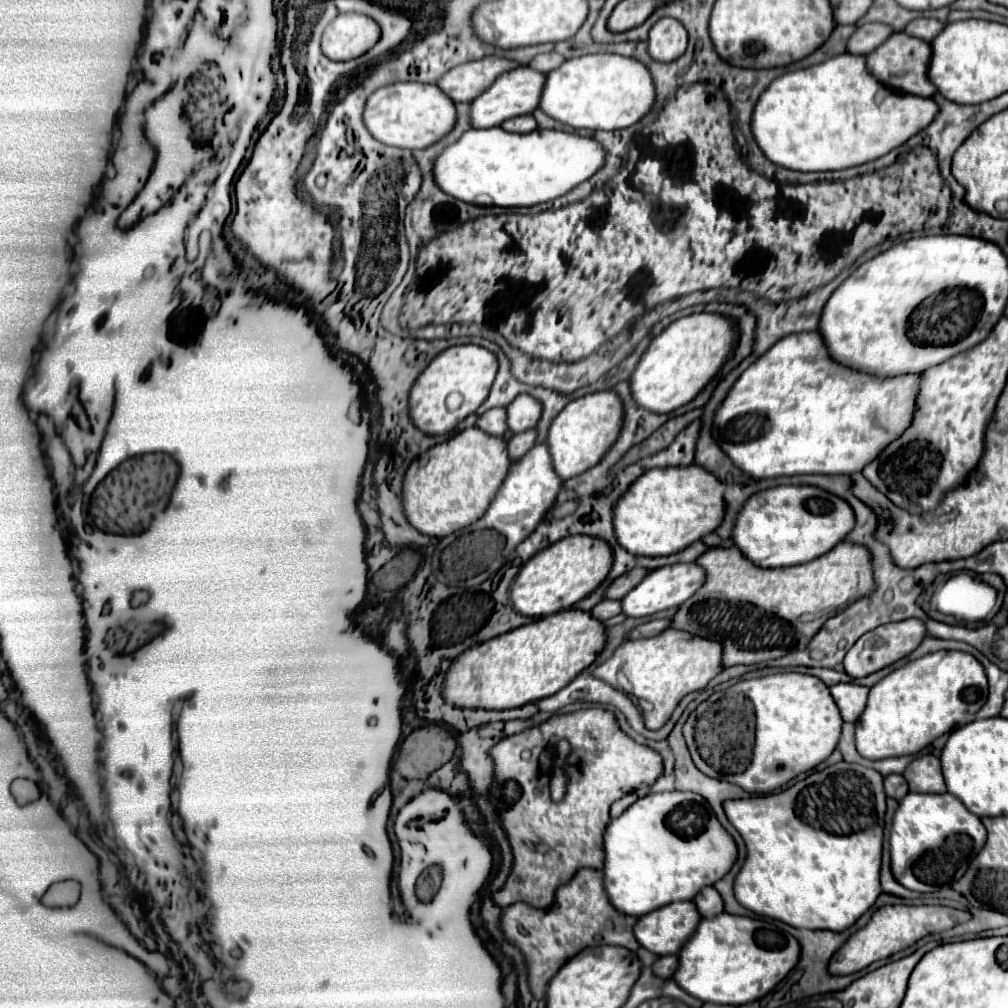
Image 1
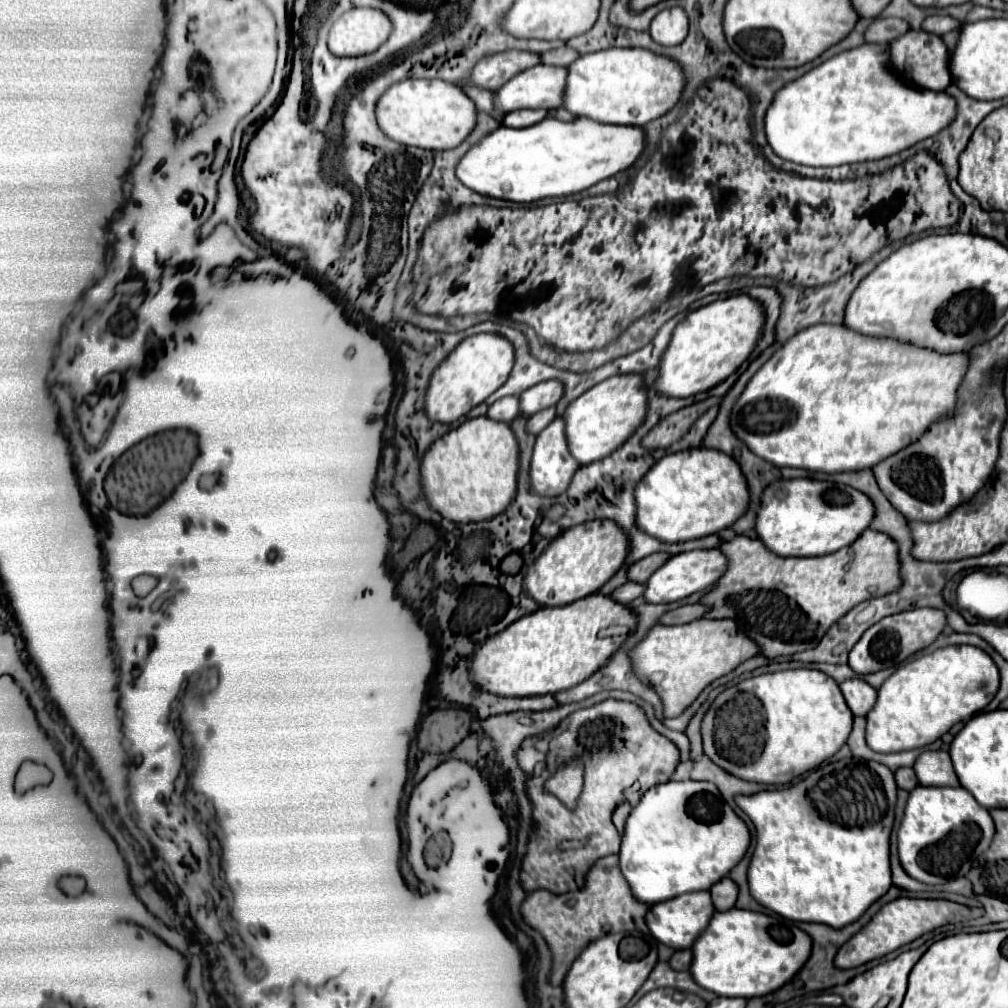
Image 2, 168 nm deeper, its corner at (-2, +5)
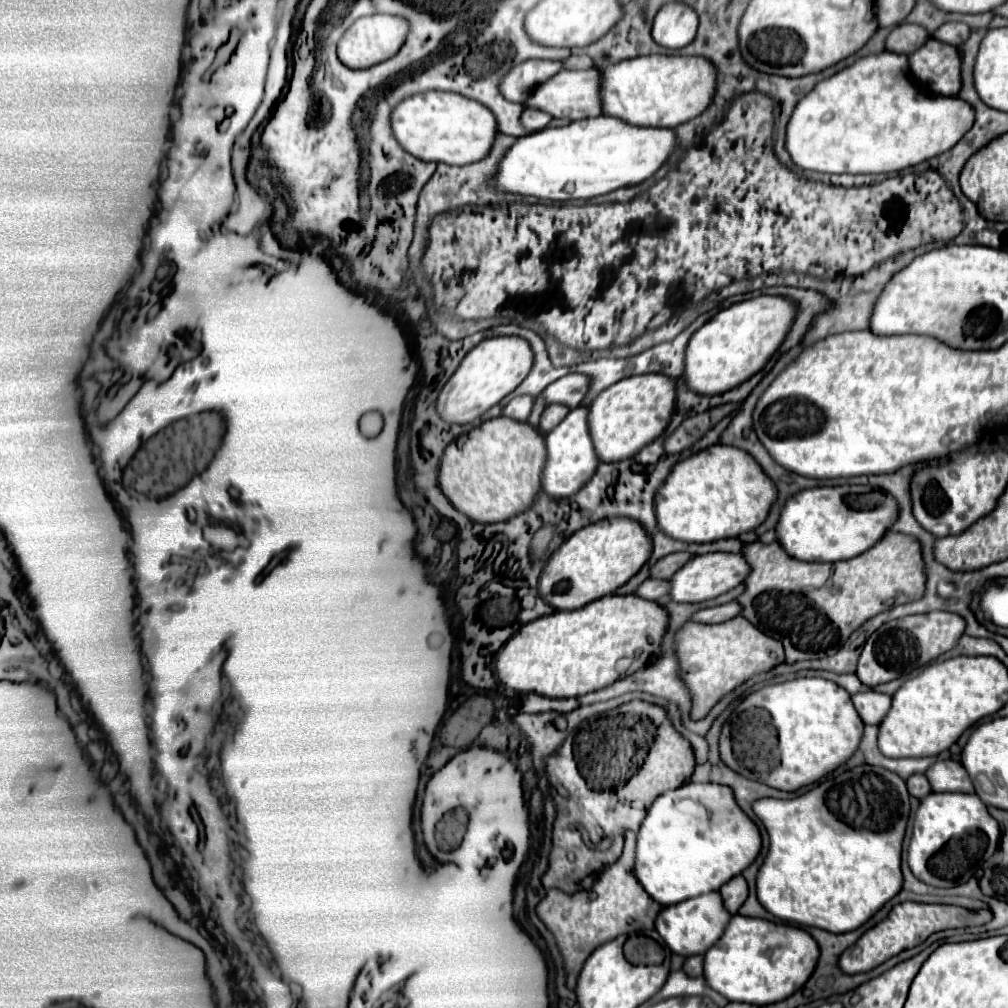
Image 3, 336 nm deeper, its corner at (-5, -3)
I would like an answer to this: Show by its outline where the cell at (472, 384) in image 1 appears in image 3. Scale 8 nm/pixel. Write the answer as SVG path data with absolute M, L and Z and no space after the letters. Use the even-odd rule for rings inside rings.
M494 336L474 346L438 396L438 414L448 424L470 424L510 394L530 372L532 350L524 338Z

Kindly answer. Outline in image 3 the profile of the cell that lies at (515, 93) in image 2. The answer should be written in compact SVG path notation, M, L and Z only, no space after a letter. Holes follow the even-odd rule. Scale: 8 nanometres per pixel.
M596 68L590 70L560 70L560 74L552 76L550 80L536 86L530 98L524 102L524 108L536 108L548 112L552 118L568 118L568 120L582 120L598 116L600 110L600 72Z

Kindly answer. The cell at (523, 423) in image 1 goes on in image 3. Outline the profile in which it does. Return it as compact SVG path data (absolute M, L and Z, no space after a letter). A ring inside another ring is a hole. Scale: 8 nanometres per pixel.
M568 374L556 382L552 382L544 392L544 404L562 404L568 408L576 408L588 390L588 378L582 374Z

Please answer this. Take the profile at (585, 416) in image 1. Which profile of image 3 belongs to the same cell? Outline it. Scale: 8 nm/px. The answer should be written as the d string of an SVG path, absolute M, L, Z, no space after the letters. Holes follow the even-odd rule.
M664 374L624 378L600 392L588 406L588 430L600 462L616 462L634 456L642 446L658 438L674 412L674 380Z

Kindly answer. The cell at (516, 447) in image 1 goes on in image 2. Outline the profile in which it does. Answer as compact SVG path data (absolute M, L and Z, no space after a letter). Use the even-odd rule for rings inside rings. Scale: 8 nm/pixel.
M551 406L551 408L547 408L547 410L539 410L537 414L533 414L531 418L529 418L529 422L527 422L527 430L531 432L531 434L539 434L553 418L557 416L557 412L555 412L555 406Z

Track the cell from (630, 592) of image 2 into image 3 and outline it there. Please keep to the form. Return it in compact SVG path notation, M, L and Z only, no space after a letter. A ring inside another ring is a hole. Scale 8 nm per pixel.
M648 578L646 582L642 582L642 586L638 586L638 590L634 594L644 598L644 600L658 600L658 598L666 596L668 588L670 588L668 580L652 580L652 578Z

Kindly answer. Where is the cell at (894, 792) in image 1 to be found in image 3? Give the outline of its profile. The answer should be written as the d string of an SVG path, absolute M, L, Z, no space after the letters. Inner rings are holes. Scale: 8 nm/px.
M912 774L906 780L906 786L908 786L908 792L914 798L924 798L926 794L930 794L930 784L928 784L928 780L926 780L924 774Z

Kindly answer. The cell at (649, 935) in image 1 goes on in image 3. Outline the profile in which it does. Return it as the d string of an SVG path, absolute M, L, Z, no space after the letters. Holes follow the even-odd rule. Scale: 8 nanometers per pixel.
M708 892L690 900L684 900L674 906L662 908L662 912L656 918L656 930L666 942L666 946L680 956L694 956L704 954L718 938L722 936L722 930L726 928L726 922L730 920L730 914L726 912L722 898L718 892Z

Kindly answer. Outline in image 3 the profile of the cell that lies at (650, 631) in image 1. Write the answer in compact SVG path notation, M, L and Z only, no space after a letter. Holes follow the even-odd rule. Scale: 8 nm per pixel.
M728 602L722 606L714 606L714 608L704 608L698 610L696 614L692 614L690 622L700 622L700 624L716 624L716 622L726 622L734 616L740 614L740 604L738 602Z

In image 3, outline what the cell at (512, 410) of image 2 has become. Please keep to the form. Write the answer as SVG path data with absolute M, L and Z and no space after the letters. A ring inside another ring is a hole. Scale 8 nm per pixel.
M516 396L516 398L512 398L512 400L504 406L502 416L512 418L512 420L518 420L518 422L526 422L526 418L530 416L532 404L534 404L534 398L532 398L532 396Z

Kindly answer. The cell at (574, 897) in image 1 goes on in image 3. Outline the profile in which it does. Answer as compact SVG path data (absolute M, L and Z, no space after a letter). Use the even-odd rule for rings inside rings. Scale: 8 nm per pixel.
M626 830L622 856L598 876L592 890L576 892L568 896L562 890L552 888L546 892L544 900L536 906L538 918L554 934L556 944L562 952L564 970L566 970L566 986L570 990L574 990L576 986L582 964L598 946L602 946L608 940L618 938L620 934L632 934L632 932L654 928L654 918L662 906L658 906L658 902L654 902L646 894L646 890L638 886L638 880L632 874L634 872L634 848L636 848L636 834L632 830ZM570 920L572 920L572 940L570 940Z

